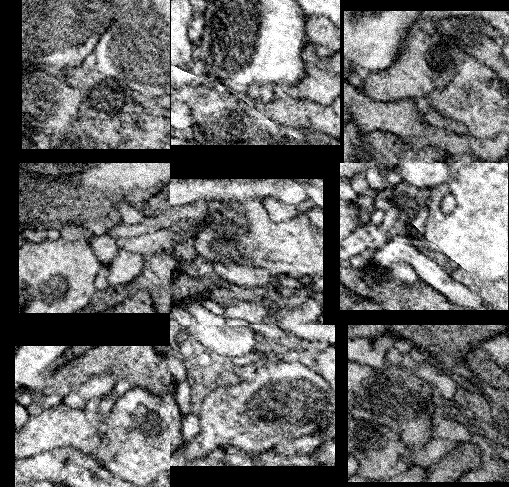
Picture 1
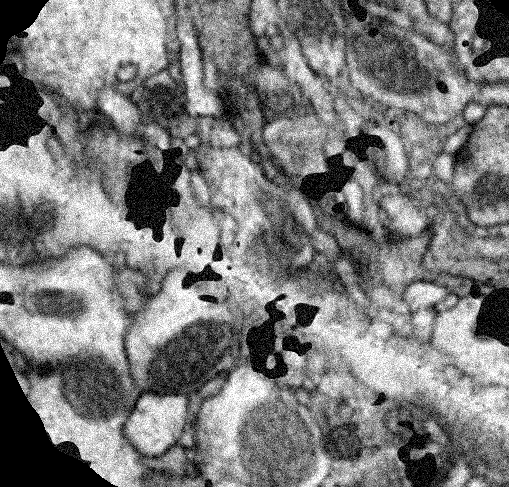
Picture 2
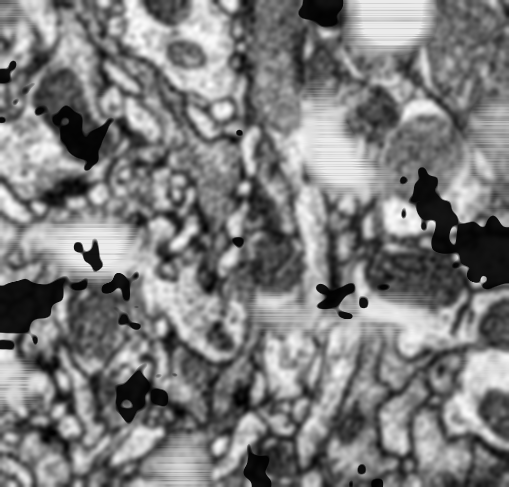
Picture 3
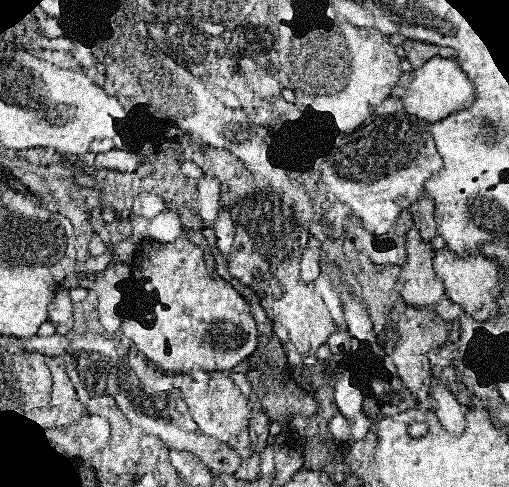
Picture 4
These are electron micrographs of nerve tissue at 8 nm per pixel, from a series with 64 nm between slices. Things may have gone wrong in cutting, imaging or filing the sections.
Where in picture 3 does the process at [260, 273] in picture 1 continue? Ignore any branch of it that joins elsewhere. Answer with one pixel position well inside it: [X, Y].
[230, 256]

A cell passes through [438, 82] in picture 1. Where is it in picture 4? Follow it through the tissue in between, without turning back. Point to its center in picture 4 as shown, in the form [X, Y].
[471, 282]

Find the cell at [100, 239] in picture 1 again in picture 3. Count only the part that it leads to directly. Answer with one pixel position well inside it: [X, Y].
[221, 112]

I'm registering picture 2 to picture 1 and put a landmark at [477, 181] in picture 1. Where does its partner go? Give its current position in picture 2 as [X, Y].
[89, 70]

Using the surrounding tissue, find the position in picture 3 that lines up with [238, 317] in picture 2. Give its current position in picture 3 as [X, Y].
[356, 269]

